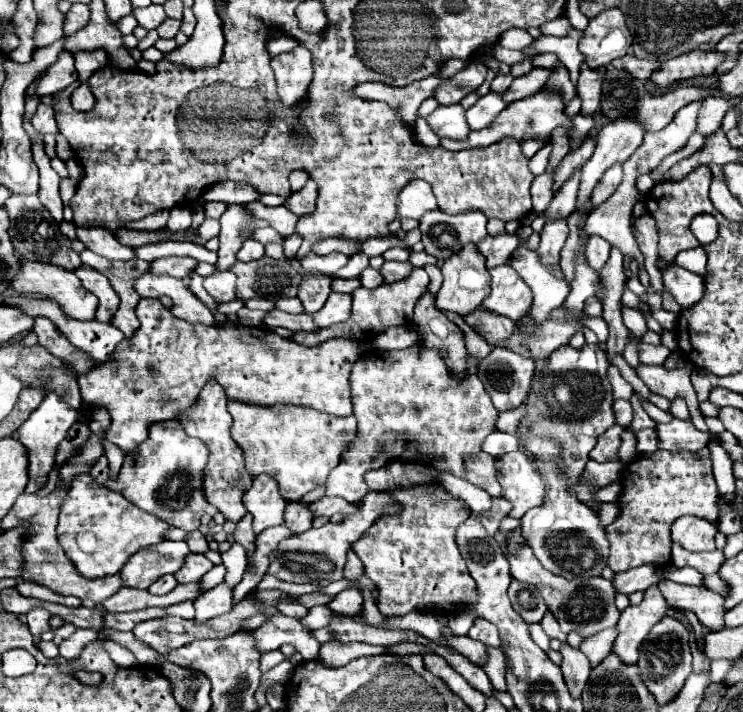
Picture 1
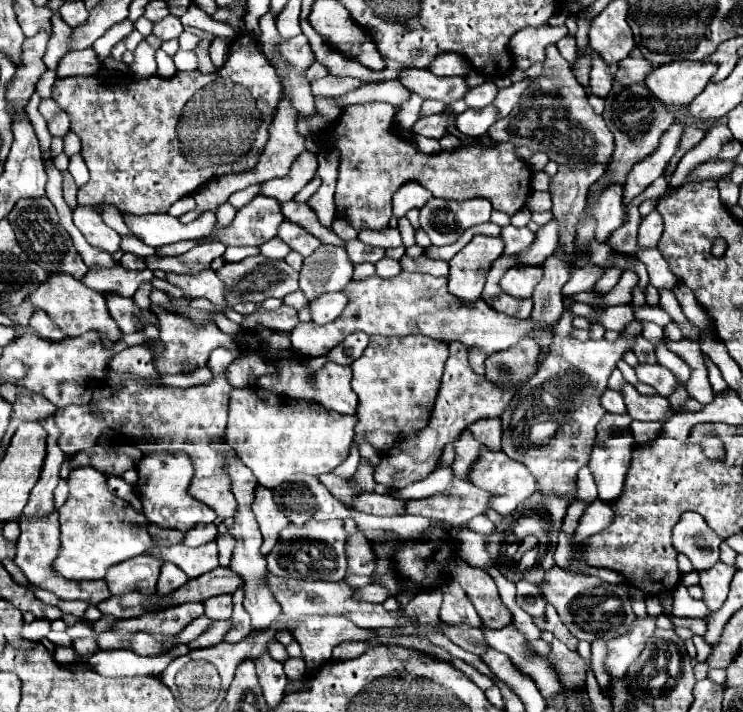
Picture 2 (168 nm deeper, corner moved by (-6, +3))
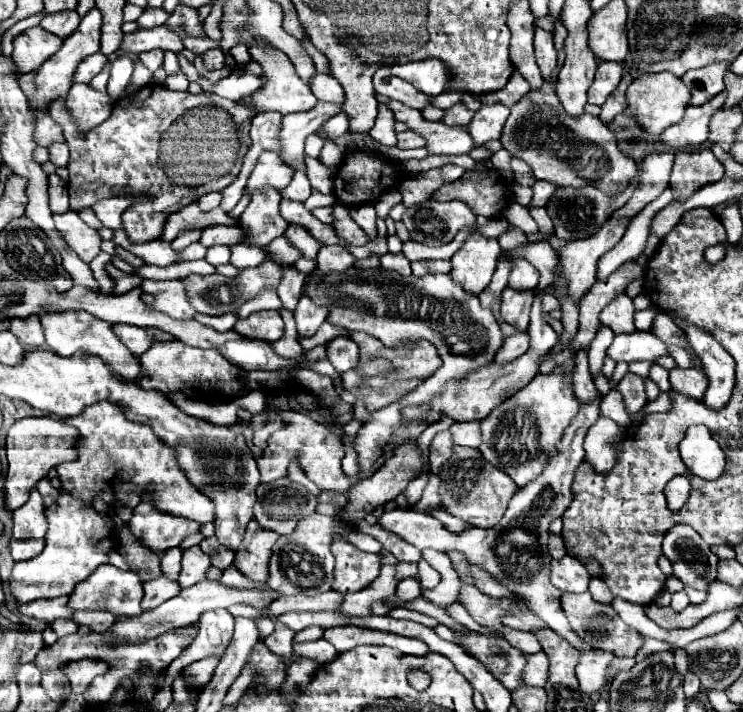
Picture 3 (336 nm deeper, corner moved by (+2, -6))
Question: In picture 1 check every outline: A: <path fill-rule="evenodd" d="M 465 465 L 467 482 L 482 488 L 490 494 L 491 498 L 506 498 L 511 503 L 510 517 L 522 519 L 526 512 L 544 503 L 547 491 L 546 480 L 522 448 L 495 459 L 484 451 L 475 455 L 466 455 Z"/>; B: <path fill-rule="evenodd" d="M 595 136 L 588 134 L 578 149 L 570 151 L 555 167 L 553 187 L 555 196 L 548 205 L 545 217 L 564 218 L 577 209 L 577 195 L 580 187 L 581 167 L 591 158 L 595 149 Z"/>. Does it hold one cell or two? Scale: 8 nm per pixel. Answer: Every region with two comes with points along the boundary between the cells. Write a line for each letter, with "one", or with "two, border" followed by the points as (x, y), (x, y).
A: two, border (495, 459), (494, 462), (498, 471), (497, 479), (501, 486), (503, 497)
B: two, border (579, 170), (567, 180), (555, 191)

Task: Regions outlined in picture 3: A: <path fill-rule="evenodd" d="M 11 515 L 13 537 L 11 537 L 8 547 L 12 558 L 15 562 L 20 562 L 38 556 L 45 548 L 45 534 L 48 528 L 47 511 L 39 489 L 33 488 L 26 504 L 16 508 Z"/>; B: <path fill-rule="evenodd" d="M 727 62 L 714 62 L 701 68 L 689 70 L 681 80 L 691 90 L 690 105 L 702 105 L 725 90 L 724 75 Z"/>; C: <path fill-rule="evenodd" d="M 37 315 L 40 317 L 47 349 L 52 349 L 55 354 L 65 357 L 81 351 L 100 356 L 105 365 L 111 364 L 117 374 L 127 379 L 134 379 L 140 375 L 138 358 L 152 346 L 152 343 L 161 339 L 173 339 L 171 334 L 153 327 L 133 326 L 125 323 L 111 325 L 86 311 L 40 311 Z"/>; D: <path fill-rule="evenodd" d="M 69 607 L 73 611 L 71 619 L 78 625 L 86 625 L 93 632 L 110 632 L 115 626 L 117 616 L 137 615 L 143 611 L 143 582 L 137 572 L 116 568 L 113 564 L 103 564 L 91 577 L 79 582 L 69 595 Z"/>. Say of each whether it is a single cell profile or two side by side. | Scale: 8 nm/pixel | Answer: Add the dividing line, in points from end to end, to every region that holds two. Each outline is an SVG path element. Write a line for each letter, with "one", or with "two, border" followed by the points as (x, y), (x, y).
A: two, border (12, 537), (17, 539), (44, 539)
B: one
C: two, border (111, 325), (111, 331), (137, 358)
D: two, border (73, 611), (80, 609), (107, 609), (117, 615)

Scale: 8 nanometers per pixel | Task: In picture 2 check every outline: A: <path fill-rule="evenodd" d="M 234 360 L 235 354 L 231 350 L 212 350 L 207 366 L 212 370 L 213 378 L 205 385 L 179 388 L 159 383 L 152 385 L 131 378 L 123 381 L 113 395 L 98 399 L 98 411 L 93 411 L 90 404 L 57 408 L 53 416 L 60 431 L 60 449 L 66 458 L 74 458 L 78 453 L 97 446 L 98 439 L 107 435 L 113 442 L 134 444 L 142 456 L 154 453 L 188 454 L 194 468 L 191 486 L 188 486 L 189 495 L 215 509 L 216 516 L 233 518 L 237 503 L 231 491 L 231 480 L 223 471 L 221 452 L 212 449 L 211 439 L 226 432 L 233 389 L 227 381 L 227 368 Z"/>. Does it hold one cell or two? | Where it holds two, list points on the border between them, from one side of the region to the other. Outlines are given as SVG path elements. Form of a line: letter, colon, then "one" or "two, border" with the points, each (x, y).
A: one

